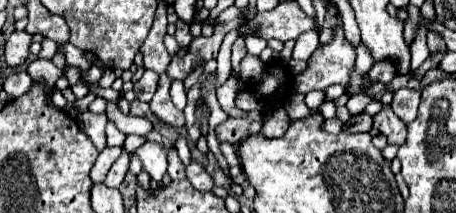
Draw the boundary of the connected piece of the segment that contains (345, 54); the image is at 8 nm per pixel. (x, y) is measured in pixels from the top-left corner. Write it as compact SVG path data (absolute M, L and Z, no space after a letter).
M336 16L334 20L332 40L318 46L308 58L308 68L294 76L296 88L302 94L308 94L310 90L324 90L332 84L342 84L346 90L350 88L350 70L354 70L356 48L344 36L342 18Z

